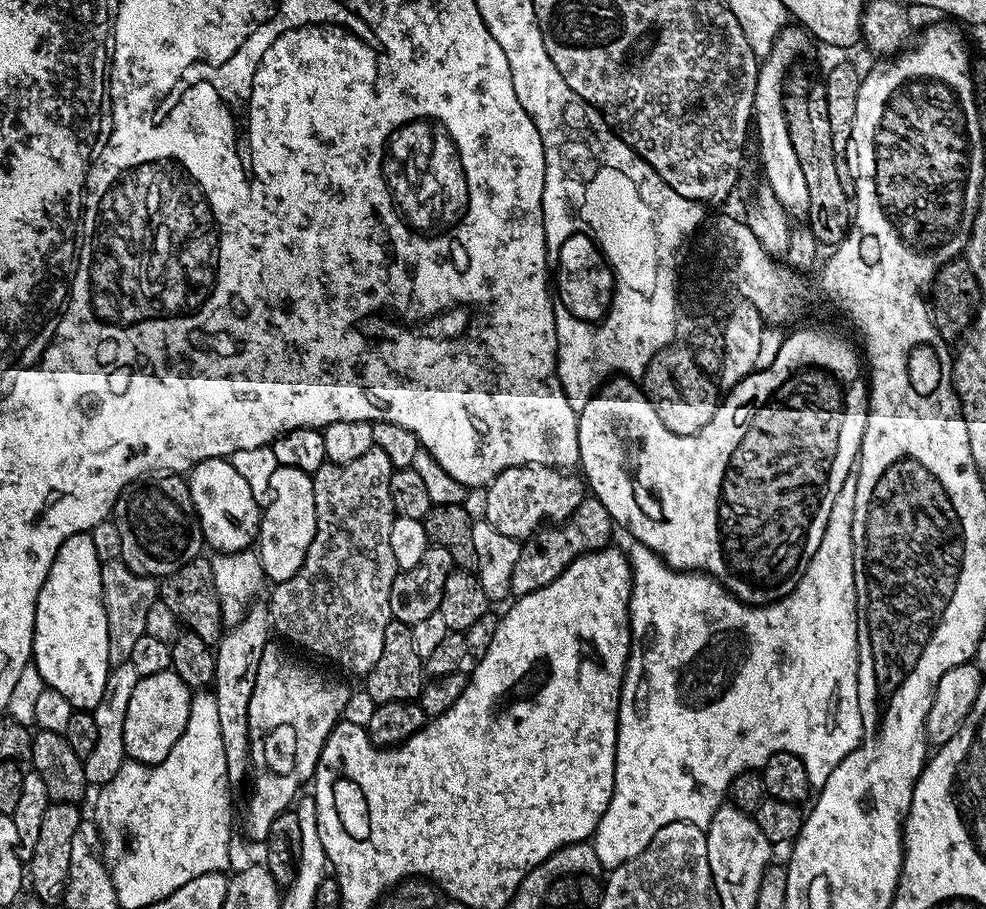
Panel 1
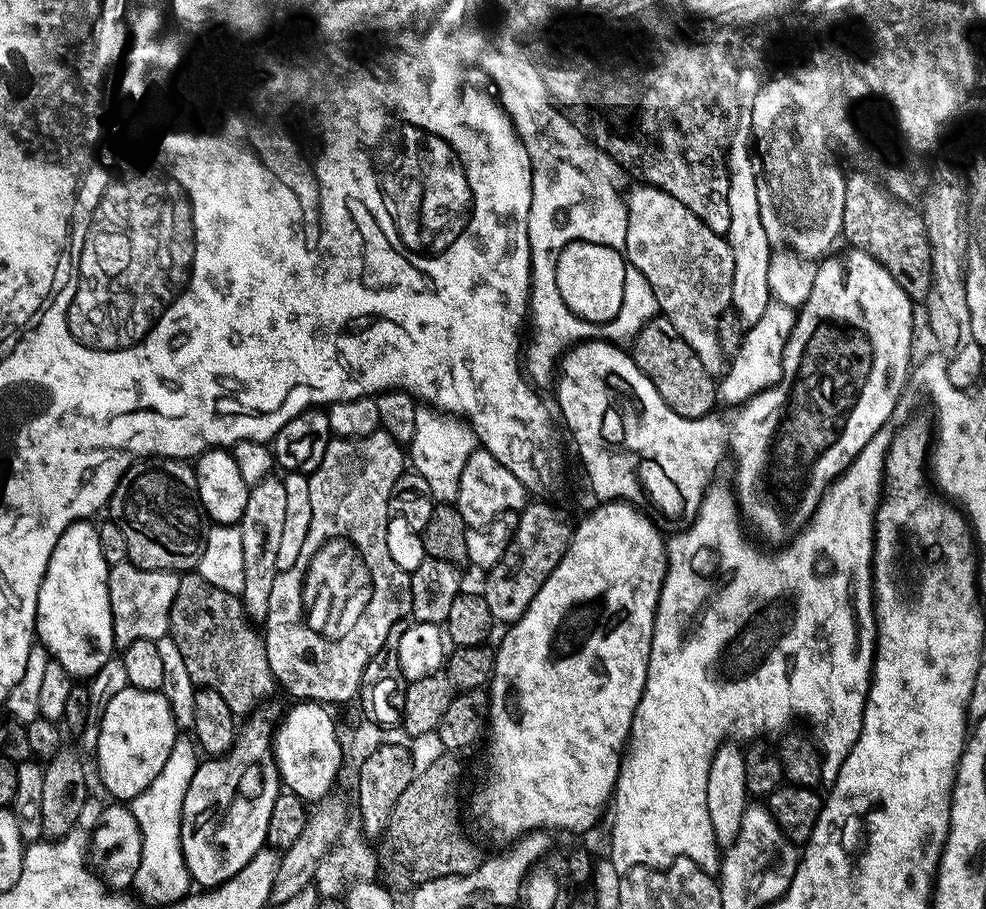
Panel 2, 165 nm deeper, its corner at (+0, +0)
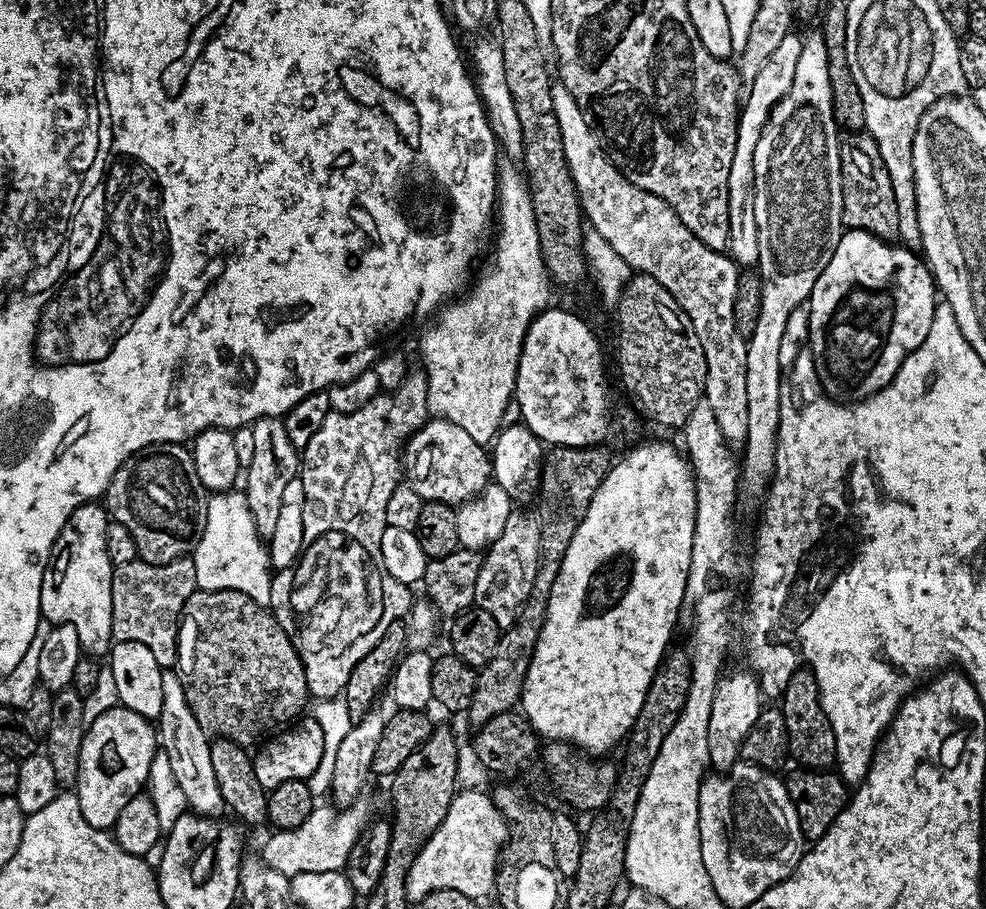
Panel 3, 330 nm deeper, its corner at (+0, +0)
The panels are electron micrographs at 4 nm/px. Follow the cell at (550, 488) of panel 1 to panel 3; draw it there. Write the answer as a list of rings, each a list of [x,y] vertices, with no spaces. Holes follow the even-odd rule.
[[[439,418],[429,419],[406,441],[402,452],[402,464],[406,469],[406,482],[423,500],[437,500],[443,504],[459,506],[482,489],[493,479],[492,460],[485,445],[474,442],[462,426]]]

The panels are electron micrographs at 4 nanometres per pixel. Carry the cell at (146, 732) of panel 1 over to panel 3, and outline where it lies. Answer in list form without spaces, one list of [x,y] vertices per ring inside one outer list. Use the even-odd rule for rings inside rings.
[[[117,706],[106,710],[106,714],[91,724],[84,733],[78,778],[74,785],[76,797],[82,806],[82,816],[86,822],[90,822],[90,826],[115,829],[118,814],[122,814],[126,802],[145,791],[150,762],[156,757],[157,751],[157,729],[153,721],[134,714],[134,710]]]

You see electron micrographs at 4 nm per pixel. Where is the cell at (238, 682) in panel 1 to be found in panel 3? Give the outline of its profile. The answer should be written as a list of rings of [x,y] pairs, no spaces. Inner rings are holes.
[[[263,416],[251,425],[254,434],[254,459],[242,476],[242,491],[250,506],[254,526],[262,538],[274,534],[282,507],[286,486],[297,480],[300,474],[301,453],[292,445],[286,434],[286,426],[279,416]]]

